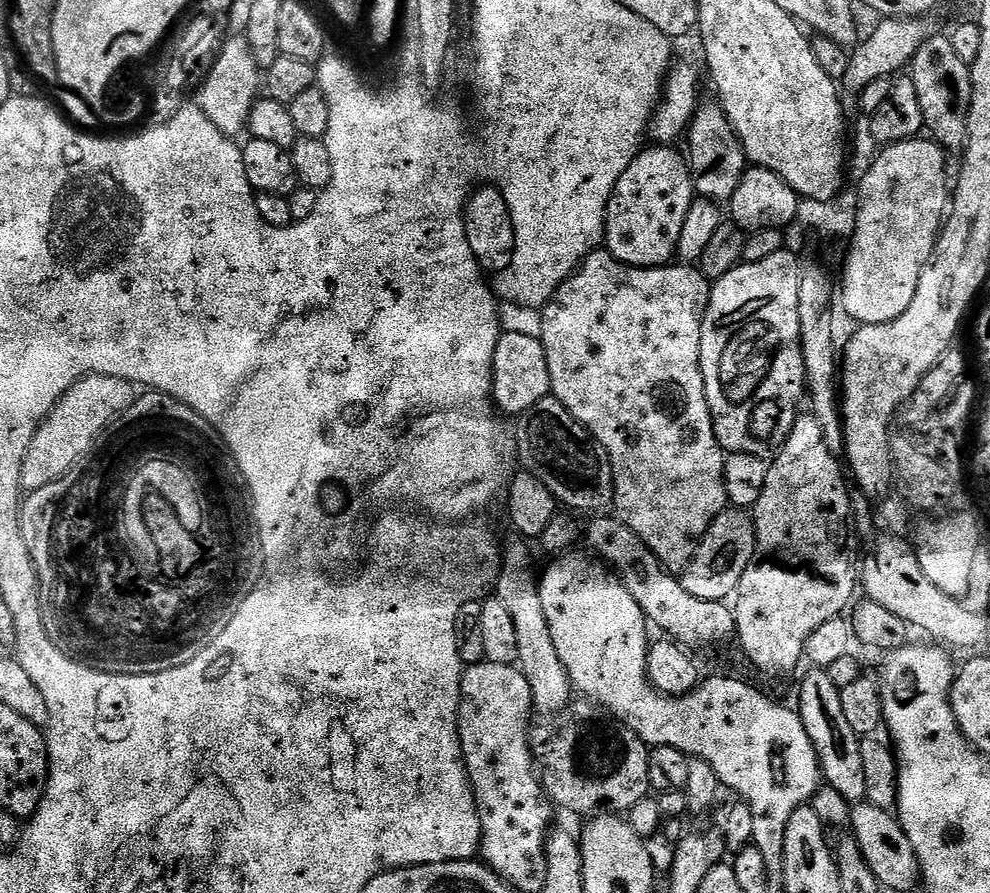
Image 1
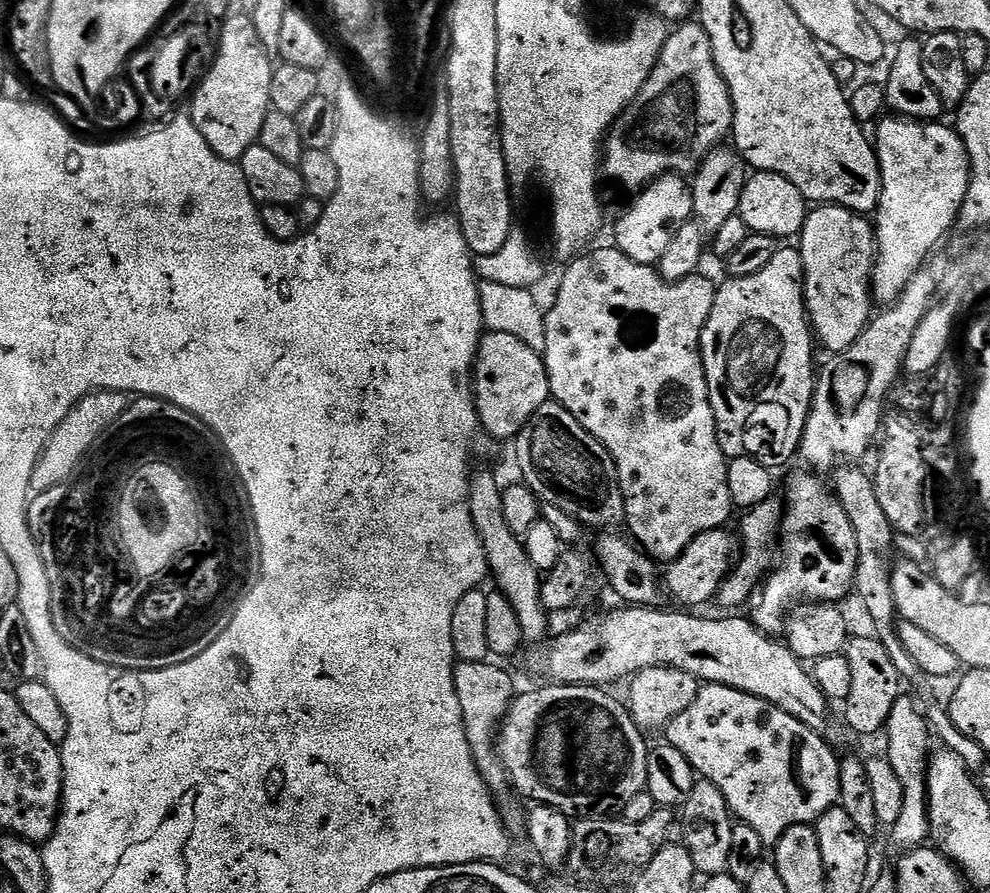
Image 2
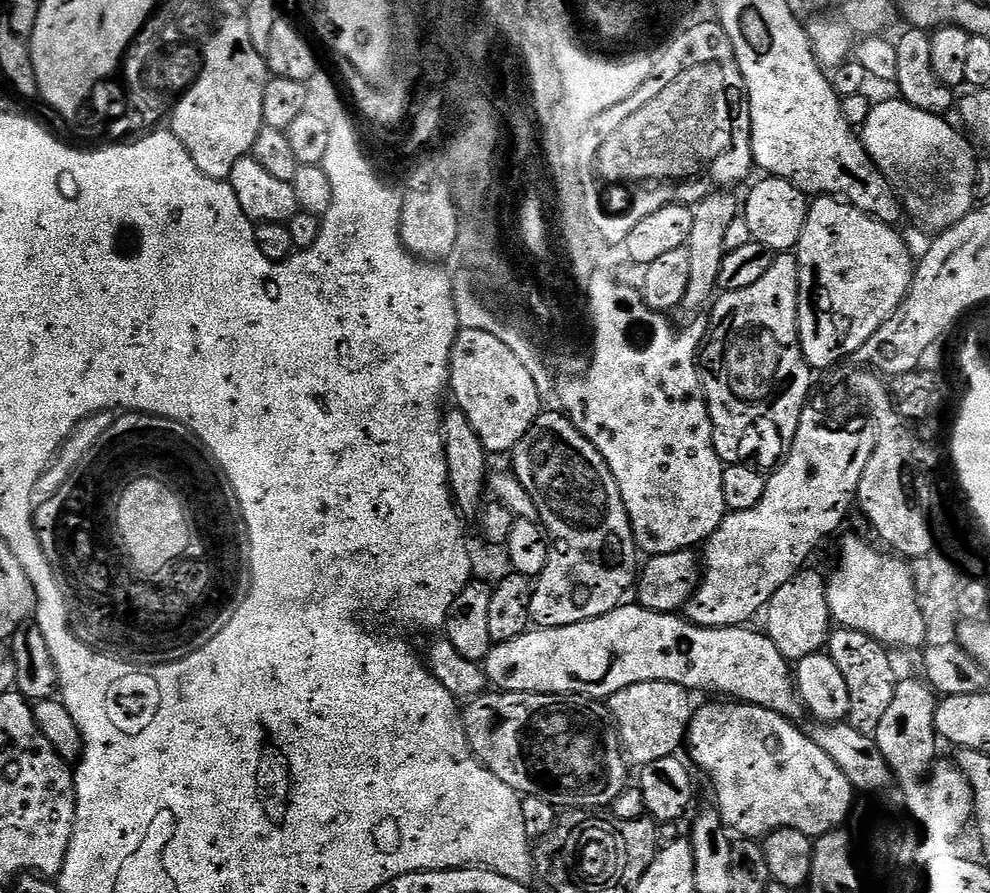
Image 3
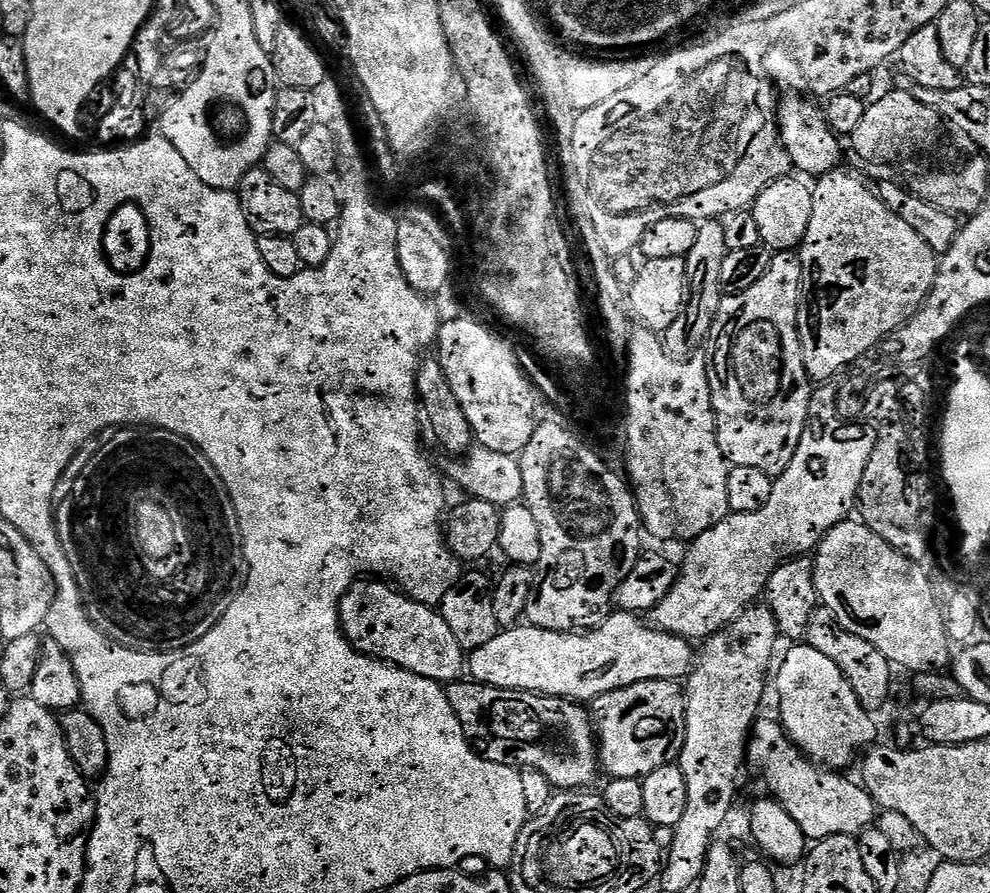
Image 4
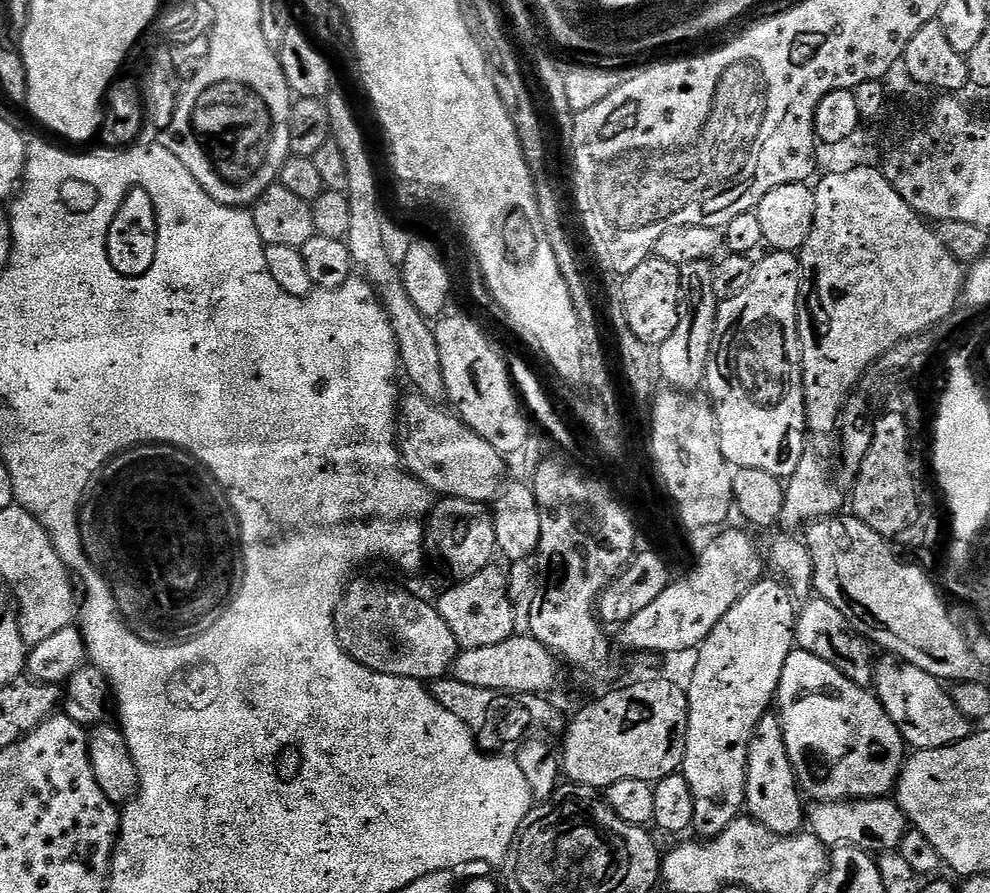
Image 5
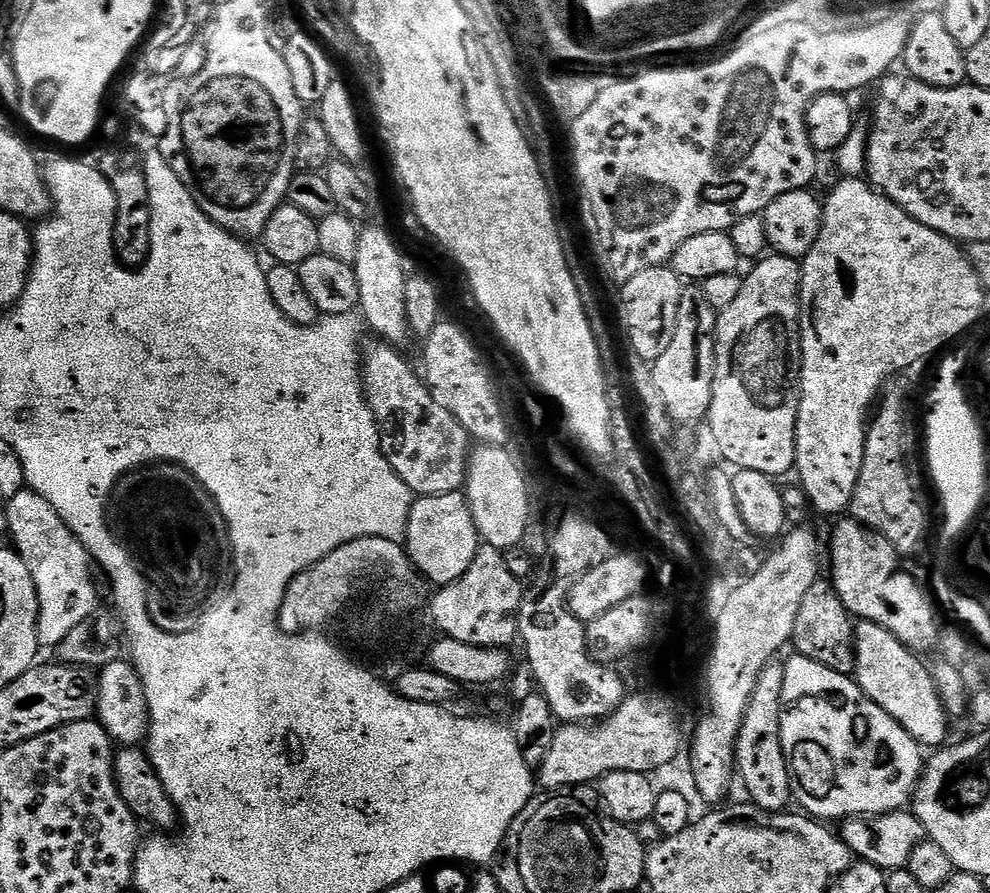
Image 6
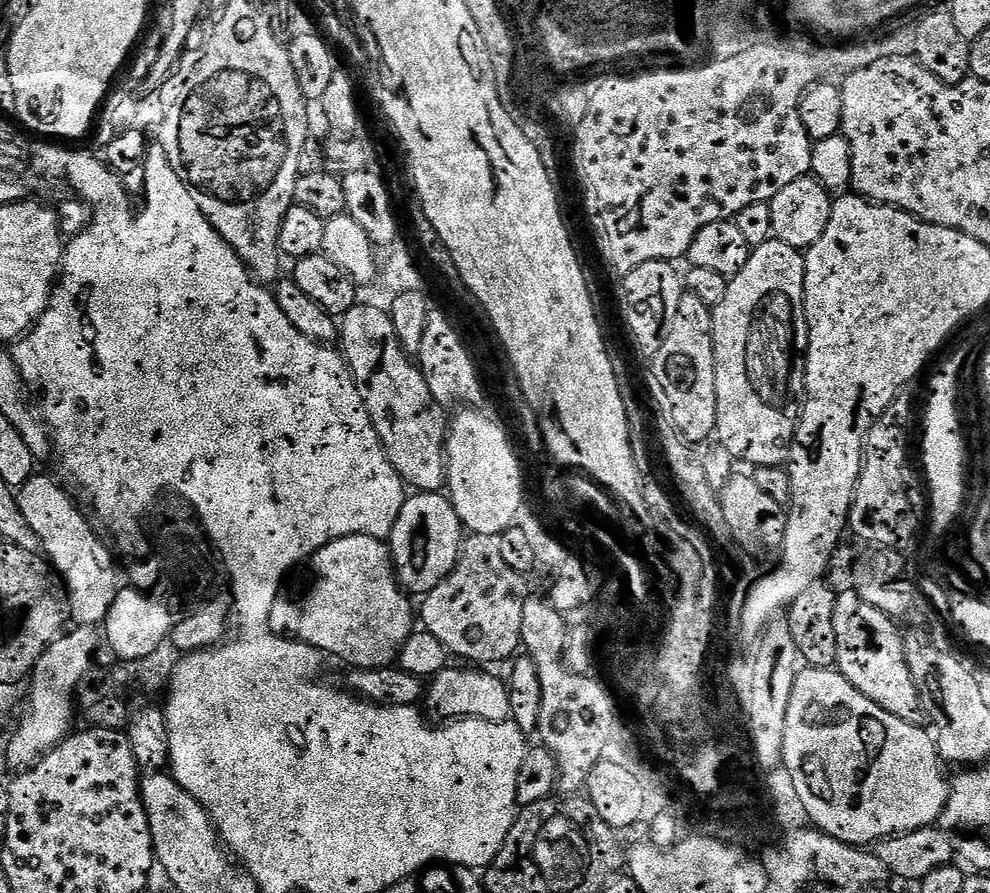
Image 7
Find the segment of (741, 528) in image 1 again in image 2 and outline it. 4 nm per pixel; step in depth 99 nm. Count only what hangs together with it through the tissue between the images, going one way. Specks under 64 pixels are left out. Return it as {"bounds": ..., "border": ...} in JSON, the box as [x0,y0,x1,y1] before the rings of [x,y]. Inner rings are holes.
{"bounds":[667,527,741,610],"border":[[[722,527],[698,534],[698,538],[686,546],[684,553],[667,565],[668,592],[680,603],[677,605],[696,610],[699,604],[717,599],[717,592],[741,557],[741,539],[735,531],[728,531],[727,527]]]}

